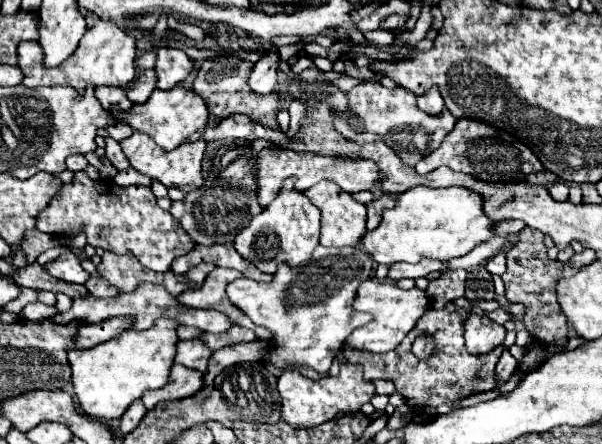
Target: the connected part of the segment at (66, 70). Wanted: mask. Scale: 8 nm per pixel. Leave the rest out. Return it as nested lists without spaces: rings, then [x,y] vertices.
[[[98,21],[92,29],[82,37],[76,53],[58,67],[48,69],[52,73],[54,85],[65,85],[84,93],[86,85],[114,85],[128,87],[134,79],[134,41],[128,39],[112,21]]]

